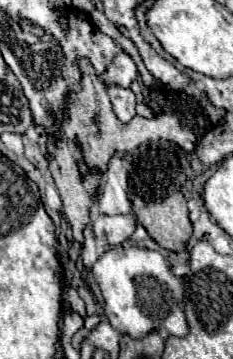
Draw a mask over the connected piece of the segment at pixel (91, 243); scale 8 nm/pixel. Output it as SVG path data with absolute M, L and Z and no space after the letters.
M91 222L85 226L85 242L83 242L83 264L91 270L91 266L95 264L95 260L98 259L97 248L95 248L95 236L93 236L93 230L91 230Z

